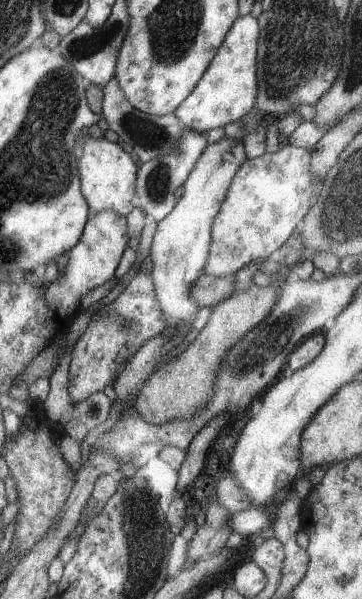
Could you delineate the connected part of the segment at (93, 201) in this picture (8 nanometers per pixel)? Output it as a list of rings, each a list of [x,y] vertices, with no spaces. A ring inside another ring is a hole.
[[[89,138],[83,144],[83,156],[79,158],[79,174],[81,174],[81,194],[95,214],[103,210],[113,210],[126,216],[133,210],[133,196],[136,194],[137,164],[131,154],[127,153],[117,142],[101,138]]]

